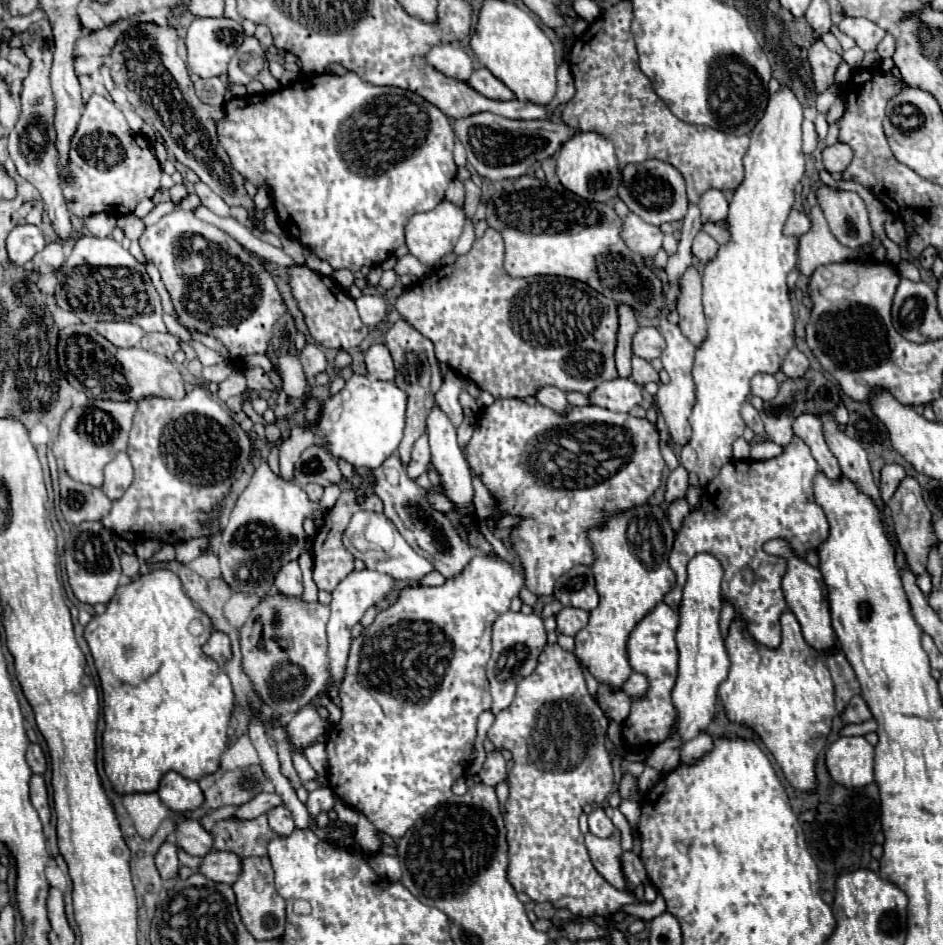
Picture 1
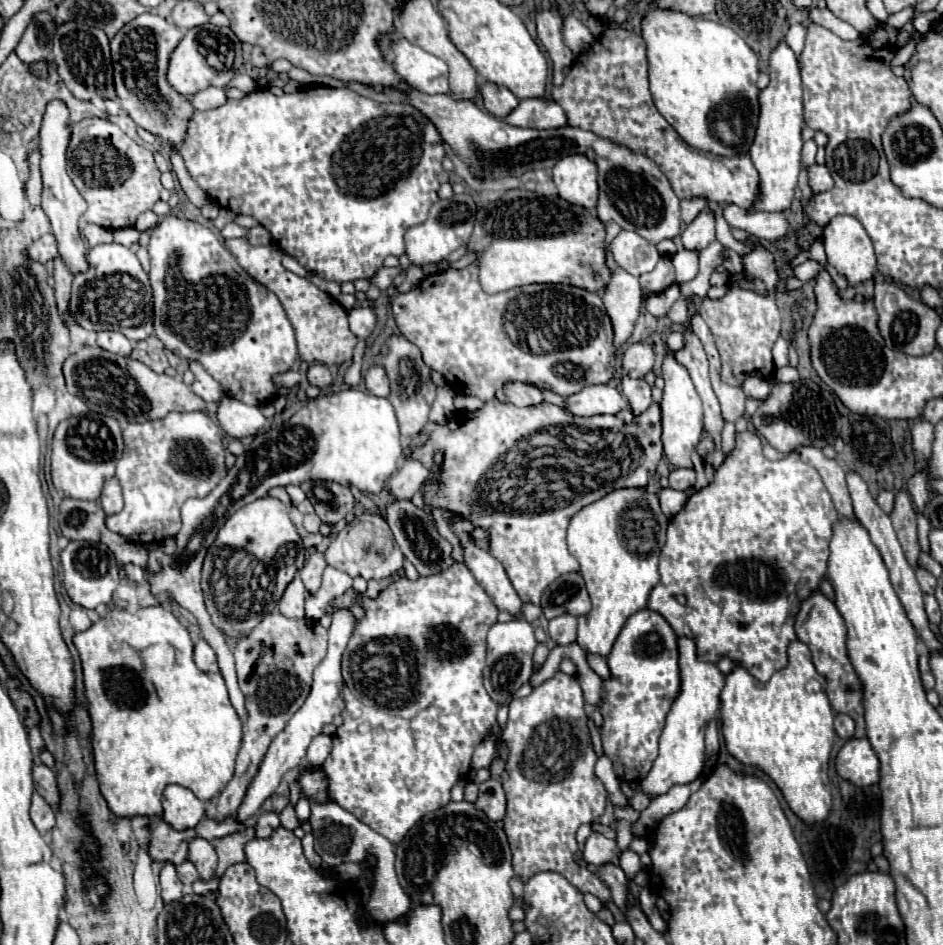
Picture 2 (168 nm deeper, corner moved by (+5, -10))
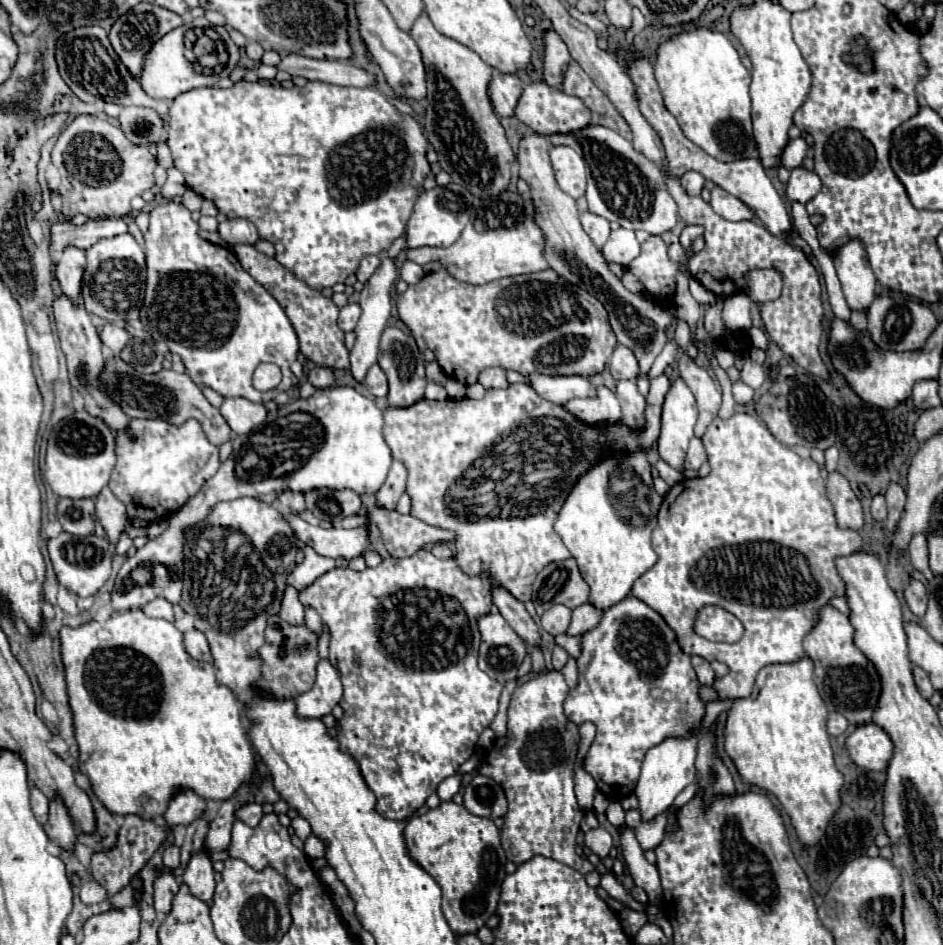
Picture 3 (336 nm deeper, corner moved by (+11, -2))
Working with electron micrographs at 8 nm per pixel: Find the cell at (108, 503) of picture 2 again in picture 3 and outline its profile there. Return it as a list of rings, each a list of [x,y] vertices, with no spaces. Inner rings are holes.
[[[108,486],[96,498],[96,518],[102,524],[102,528],[108,536],[108,542],[116,544],[120,534],[124,532],[128,514],[126,514],[126,506],[112,494],[112,490]]]

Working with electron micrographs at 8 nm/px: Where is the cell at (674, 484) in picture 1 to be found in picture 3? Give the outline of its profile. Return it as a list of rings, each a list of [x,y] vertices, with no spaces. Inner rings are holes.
[[[694,436],[690,440],[690,448],[688,448],[688,454],[686,454],[686,468],[688,470],[698,470],[704,462],[706,462],[706,450],[704,450],[702,438]]]

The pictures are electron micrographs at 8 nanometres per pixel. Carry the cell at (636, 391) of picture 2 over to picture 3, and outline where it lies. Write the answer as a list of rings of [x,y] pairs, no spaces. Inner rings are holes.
[[[620,380],[616,382],[616,396],[622,404],[622,414],[624,414],[624,424],[630,430],[642,430],[646,426],[644,422],[644,408],[646,400],[638,392],[634,380]]]

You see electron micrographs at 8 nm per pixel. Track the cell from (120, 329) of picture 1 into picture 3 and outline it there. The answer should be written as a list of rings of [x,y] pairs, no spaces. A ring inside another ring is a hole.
[[[104,324],[104,328],[100,330],[100,340],[104,346],[108,346],[114,354],[118,354],[130,340],[130,334],[116,324]]]

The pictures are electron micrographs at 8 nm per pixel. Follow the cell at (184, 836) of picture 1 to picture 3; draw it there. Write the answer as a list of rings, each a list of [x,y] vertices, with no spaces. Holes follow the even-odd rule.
[[[200,852],[200,854],[192,856],[192,860],[188,864],[188,870],[184,872],[182,880],[188,884],[190,892],[196,898],[200,898],[206,904],[212,904],[216,882],[214,882],[212,862],[210,862],[210,858],[208,858],[206,852]]]

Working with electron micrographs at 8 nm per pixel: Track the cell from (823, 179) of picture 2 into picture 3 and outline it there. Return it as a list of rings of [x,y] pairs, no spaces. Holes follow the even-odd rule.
[[[796,168],[790,174],[786,196],[790,202],[802,202],[808,204],[822,188],[820,178],[814,172],[808,172],[804,168]]]

